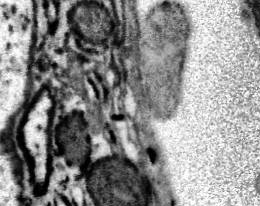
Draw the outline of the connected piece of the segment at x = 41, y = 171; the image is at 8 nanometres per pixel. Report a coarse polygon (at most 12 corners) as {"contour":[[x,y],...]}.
{"contour":[[42,90],[22,124],[22,144],[38,188],[48,178],[54,100]]}

